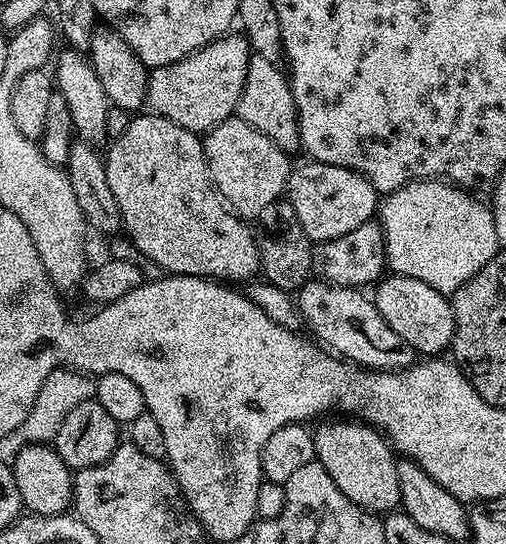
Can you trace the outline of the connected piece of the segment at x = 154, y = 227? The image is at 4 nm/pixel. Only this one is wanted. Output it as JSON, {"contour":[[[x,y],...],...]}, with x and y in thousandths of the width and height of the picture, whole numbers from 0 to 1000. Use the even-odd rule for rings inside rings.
{"contour":[[[267,213],[253,241],[223,254],[215,261],[217,276],[208,276],[206,281],[213,344],[221,344],[221,358],[229,358],[245,428],[249,421],[259,447],[330,504],[429,513],[439,520],[486,515],[492,518],[514,494],[510,443],[504,430],[502,436],[494,430],[494,421],[486,415],[492,412],[451,382],[431,349],[423,346],[407,301],[401,254],[340,226],[330,215],[294,213]]]}

